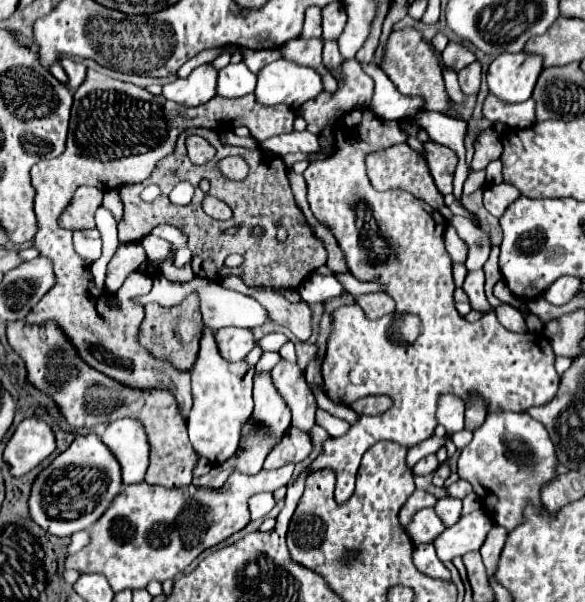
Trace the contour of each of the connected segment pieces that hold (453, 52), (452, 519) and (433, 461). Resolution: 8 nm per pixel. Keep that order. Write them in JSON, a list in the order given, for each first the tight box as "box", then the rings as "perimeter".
[{"box":[441,42,477,72],"perimeter":[[[449,42],[441,56],[443,56],[443,64],[445,64],[447,68],[457,70],[457,72],[463,70],[465,66],[469,66],[469,64],[473,64],[473,62],[477,60],[475,54],[473,54],[467,46],[457,44],[457,42]]]},{"box":[435,496,461,528],"perimeter":[[[445,496],[445,498],[437,500],[435,512],[437,512],[437,516],[441,518],[441,522],[449,528],[449,526],[457,524],[459,518],[461,518],[461,502],[457,502],[457,498]]]},{"box":[413,454,439,476],"perimeter":[[[431,454],[431,456],[425,456],[423,460],[419,460],[415,466],[413,466],[413,472],[419,476],[423,476],[423,474],[431,474],[431,472],[435,472],[437,470],[437,466],[439,466],[439,460],[437,460],[437,456],[435,454]]]}]

